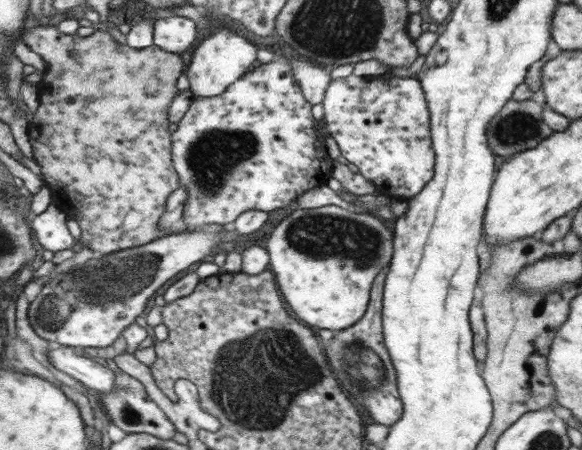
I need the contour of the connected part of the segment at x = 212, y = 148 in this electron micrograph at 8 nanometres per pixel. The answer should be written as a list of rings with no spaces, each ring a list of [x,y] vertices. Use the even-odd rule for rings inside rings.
[[[284,56],[273,58],[266,64],[258,64],[256,70],[243,74],[234,84],[228,85],[222,94],[215,97],[193,97],[186,112],[177,122],[176,129],[172,132],[172,162],[174,163],[174,169],[179,173],[180,186],[186,189],[187,200],[184,203],[184,211],[181,215],[186,230],[193,230],[196,226],[204,224],[225,225],[235,221],[246,210],[260,210],[268,213],[281,209],[300,197],[303,192],[311,188],[324,186],[326,180],[330,178],[330,166],[333,166],[333,164],[330,164],[330,158],[324,152],[322,140],[324,138],[318,134],[318,122],[310,114],[310,103],[300,90],[299,83],[296,82],[295,75],[292,72],[291,64]]]

